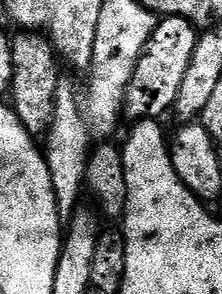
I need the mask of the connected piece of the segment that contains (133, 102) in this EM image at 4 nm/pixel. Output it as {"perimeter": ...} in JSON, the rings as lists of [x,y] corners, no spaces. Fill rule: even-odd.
{"perimeter":[[[166,17],[156,22],[156,29],[150,35],[134,75],[124,92],[122,110],[129,122],[147,121],[163,118],[163,113],[173,108],[178,99],[178,87],[182,87],[182,78],[186,76],[186,67],[190,67],[190,55],[194,55],[194,43],[198,36],[196,26],[181,17]]]}

